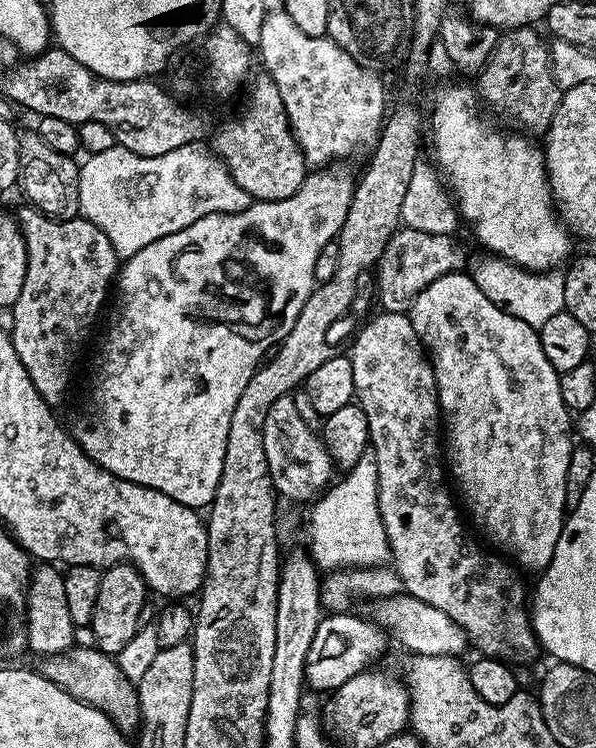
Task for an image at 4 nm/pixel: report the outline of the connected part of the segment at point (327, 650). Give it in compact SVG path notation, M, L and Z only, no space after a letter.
M333 612L325 615L321 619L317 628L317 634L310 643L309 661L316 662L320 660L320 672L324 677L321 678L320 684L327 690L334 690L342 686L354 674L362 674L373 667L372 664L390 644L389 637L383 628L376 624L375 620L360 616L354 616L349 612Z

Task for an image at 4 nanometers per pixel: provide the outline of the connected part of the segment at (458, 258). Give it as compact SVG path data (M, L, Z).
M401 227L390 238L380 263L375 269L376 288L380 291L379 307L386 312L407 313L414 298L438 278L451 272L459 272L465 266L464 248L455 235L423 233L422 230Z

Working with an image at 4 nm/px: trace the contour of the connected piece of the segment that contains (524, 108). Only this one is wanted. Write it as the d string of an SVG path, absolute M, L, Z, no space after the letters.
M532 26L507 29L497 39L492 56L478 73L479 99L483 103L485 100L502 119L509 120L512 123L509 125L519 126L528 134L547 133L562 95L558 82L554 82L548 44L536 30Z

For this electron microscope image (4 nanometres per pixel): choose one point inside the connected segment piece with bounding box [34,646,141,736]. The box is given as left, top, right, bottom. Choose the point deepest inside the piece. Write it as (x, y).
(90, 676)

